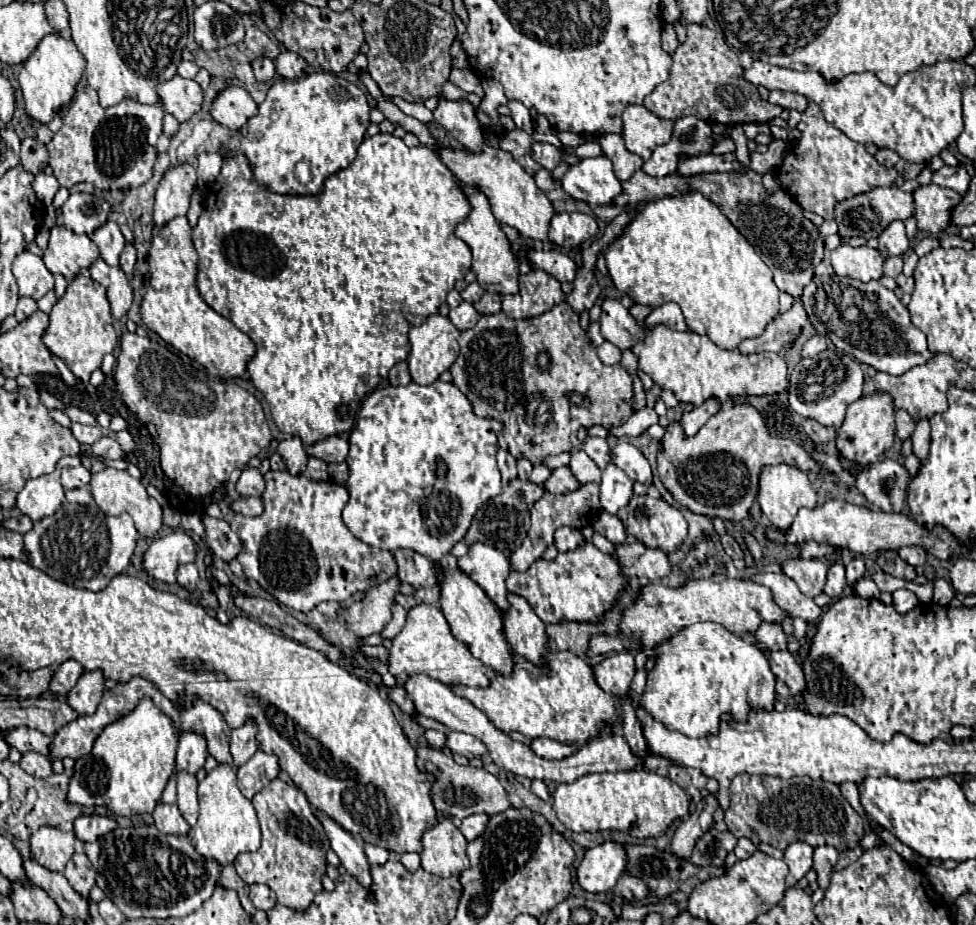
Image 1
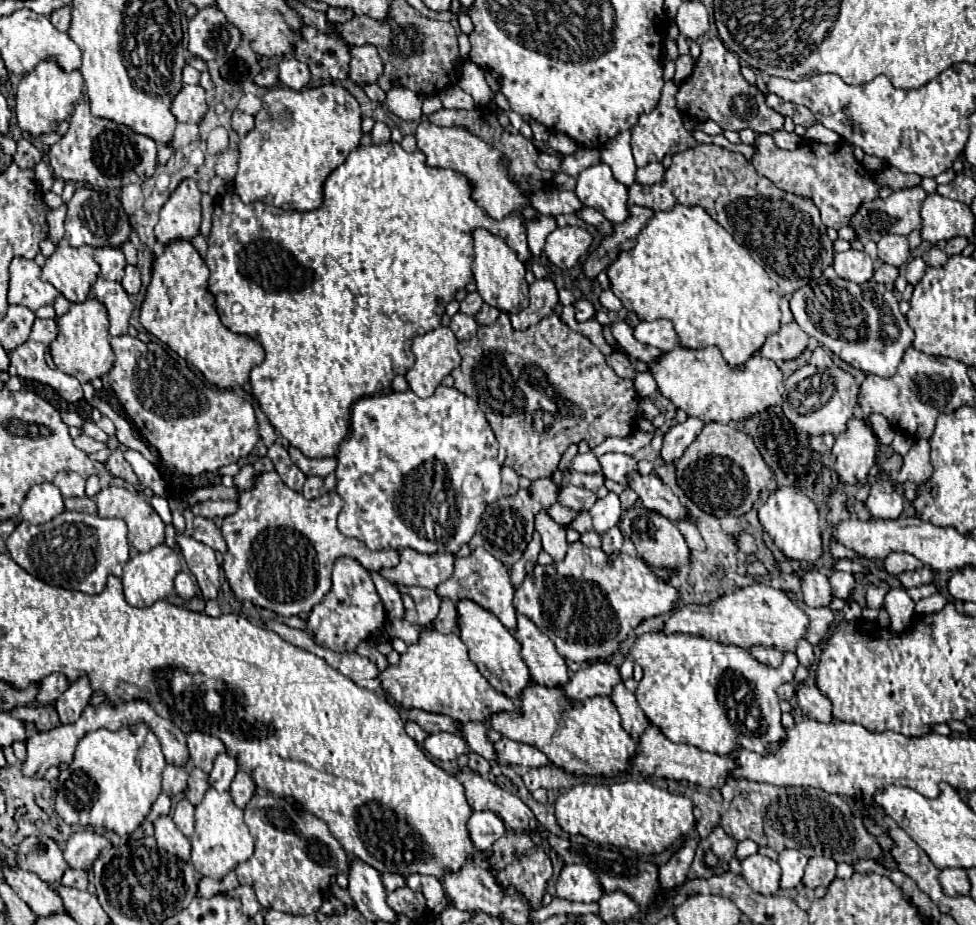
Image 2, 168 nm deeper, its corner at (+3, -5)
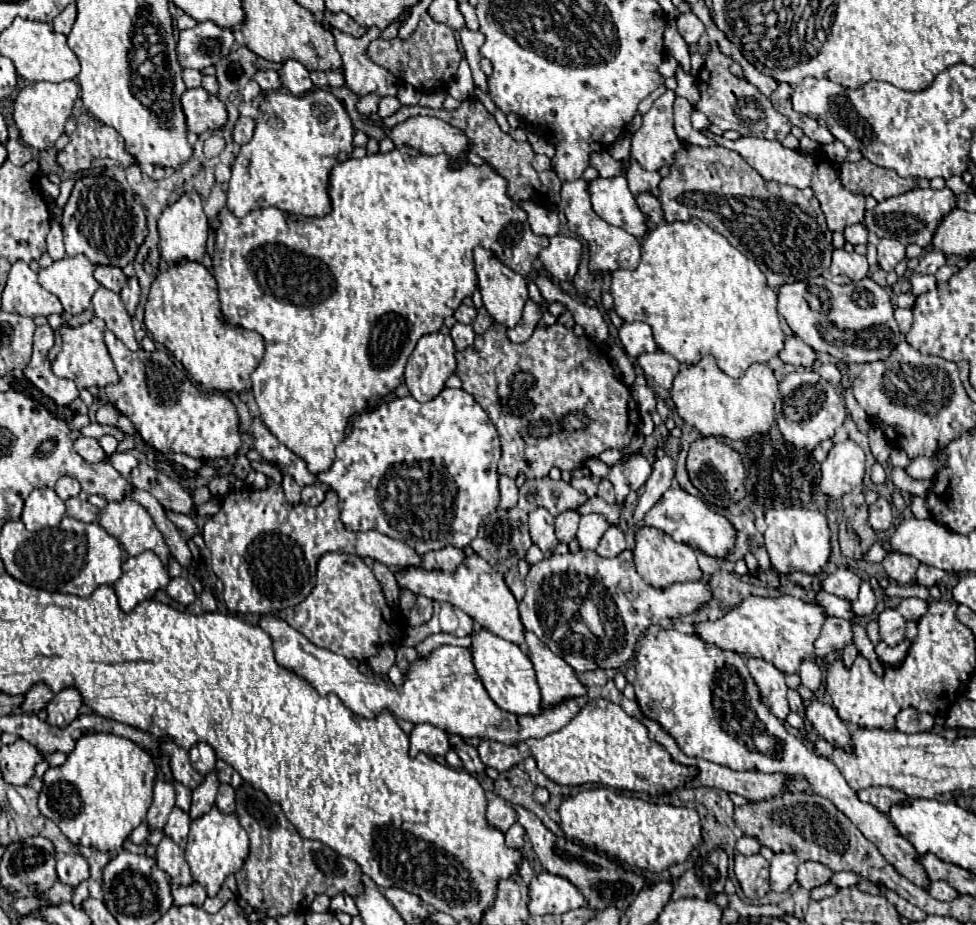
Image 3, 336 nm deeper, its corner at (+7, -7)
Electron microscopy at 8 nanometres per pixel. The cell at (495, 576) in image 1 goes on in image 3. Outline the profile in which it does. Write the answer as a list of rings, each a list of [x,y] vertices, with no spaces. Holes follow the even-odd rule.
[[[472,554],[466,556],[464,562],[456,568],[456,572],[426,572],[416,568],[406,568],[404,572],[396,572],[398,584],[402,588],[412,590],[414,594],[424,594],[430,600],[444,600],[452,606],[466,612],[478,626],[494,632],[496,636],[510,640],[514,644],[524,644],[524,628],[518,616],[518,602],[512,596],[510,588],[504,582],[504,576],[498,574],[482,556]]]

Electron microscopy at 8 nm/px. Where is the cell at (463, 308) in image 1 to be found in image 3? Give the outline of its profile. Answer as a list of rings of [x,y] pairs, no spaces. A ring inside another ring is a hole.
[[[456,322],[454,326],[452,326],[452,330],[450,330],[450,336],[452,336],[452,340],[454,340],[454,344],[456,344],[456,350],[462,350],[462,348],[468,348],[472,342],[474,342],[474,330],[472,330],[472,326],[470,324],[460,324],[460,322]]]

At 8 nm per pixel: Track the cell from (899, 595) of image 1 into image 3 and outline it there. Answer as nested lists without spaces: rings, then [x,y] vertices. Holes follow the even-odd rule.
[[[886,608],[880,616],[878,616],[878,624],[880,624],[880,640],[896,646],[898,642],[904,640],[904,618],[896,608]]]

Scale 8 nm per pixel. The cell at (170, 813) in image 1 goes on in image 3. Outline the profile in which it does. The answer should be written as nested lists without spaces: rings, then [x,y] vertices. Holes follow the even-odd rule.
[[[164,836],[156,846],[156,860],[158,866],[170,874],[174,886],[192,882],[192,874],[190,874],[190,866],[186,864],[184,850],[170,836]]]

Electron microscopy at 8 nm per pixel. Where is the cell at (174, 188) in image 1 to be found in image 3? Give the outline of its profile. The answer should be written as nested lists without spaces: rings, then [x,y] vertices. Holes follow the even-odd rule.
[[[184,192],[178,202],[168,206],[158,220],[160,234],[160,254],[168,264],[174,264],[182,258],[200,262],[206,252],[206,236],[208,236],[208,218],[202,210],[202,200],[196,192]]]

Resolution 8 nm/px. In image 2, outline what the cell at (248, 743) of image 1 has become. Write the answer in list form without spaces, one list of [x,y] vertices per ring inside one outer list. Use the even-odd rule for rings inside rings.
[[[222,752],[216,760],[214,760],[214,768],[208,774],[208,784],[212,788],[216,788],[218,792],[224,792],[230,788],[230,782],[234,780],[238,770],[238,762],[234,758],[230,758],[226,752]]]

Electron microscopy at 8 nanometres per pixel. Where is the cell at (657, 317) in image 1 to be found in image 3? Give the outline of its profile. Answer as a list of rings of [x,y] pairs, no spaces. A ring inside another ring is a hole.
[[[624,322],[618,338],[620,338],[620,342],[622,342],[622,346],[630,358],[636,358],[644,352],[656,352],[658,350],[658,346],[654,342],[652,328],[648,324],[642,324],[642,322],[636,322],[636,324]]]

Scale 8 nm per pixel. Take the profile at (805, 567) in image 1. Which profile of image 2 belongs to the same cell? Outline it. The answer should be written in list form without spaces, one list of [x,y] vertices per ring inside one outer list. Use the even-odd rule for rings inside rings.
[[[810,570],[802,578],[802,594],[804,594],[804,604],[810,608],[828,608],[832,602],[832,588],[830,582],[824,574],[818,570]]]

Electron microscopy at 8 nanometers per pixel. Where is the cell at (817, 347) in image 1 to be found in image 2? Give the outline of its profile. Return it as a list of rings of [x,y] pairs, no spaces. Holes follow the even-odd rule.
[[[816,348],[812,352],[812,358],[810,358],[810,364],[818,366],[818,368],[826,368],[826,366],[832,366],[832,360],[828,356],[828,352],[824,348]]]

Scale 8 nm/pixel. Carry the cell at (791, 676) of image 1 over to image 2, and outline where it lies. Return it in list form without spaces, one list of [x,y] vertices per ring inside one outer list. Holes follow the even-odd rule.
[[[800,684],[796,690],[798,706],[802,708],[804,716],[814,718],[818,722],[832,722],[832,702],[816,688],[816,686],[806,686]]]

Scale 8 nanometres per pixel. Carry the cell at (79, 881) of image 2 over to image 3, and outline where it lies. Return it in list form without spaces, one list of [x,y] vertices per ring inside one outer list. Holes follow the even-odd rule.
[[[56,882],[50,890],[48,890],[48,896],[50,896],[50,902],[52,904],[60,904],[60,902],[72,902],[72,896],[74,896],[74,886],[70,884],[64,884],[64,882]]]

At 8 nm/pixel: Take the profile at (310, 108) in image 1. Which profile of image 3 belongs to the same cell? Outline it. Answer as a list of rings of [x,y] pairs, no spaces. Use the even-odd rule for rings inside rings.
[[[310,90],[302,96],[288,92],[266,92],[260,100],[260,116],[256,118],[254,138],[240,146],[240,154],[232,164],[232,178],[228,184],[226,208],[234,216],[246,216],[256,208],[274,206],[282,212],[296,216],[324,216],[330,212],[328,198],[328,174],[334,164],[340,164],[352,156],[354,128],[342,102],[328,90]]]

